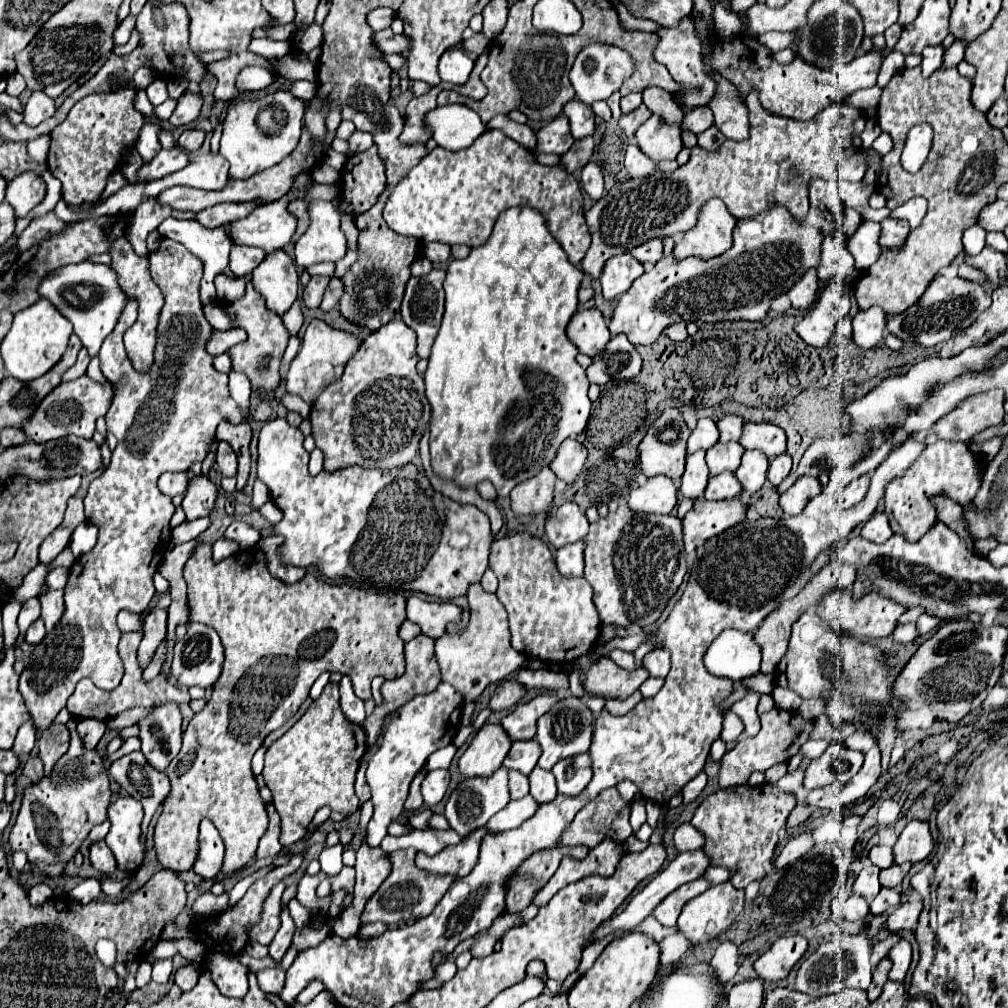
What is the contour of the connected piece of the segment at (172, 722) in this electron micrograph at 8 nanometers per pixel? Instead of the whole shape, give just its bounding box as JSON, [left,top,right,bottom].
[138,703,182,771]

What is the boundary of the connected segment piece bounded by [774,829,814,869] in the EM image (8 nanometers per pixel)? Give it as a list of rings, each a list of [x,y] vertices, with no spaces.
[[[806,829],[804,833],[792,837],[792,839],[786,843],[786,847],[782,849],[782,853],[780,853],[780,855],[776,857],[776,861],[774,861],[776,869],[780,869],[780,867],[784,867],[784,865],[788,865],[788,863],[792,863],[792,861],[796,861],[800,855],[808,853],[812,847],[814,847],[814,843],[812,843],[812,829]]]

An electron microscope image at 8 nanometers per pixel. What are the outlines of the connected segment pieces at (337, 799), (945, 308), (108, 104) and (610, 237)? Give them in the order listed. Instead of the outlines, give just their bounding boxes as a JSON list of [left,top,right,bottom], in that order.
[[262,683,366,845],[888,277,990,347],[48,89,144,207],[580,89,854,279]]

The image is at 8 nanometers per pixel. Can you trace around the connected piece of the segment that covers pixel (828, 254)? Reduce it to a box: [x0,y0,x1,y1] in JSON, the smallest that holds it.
[818,229,854,281]

